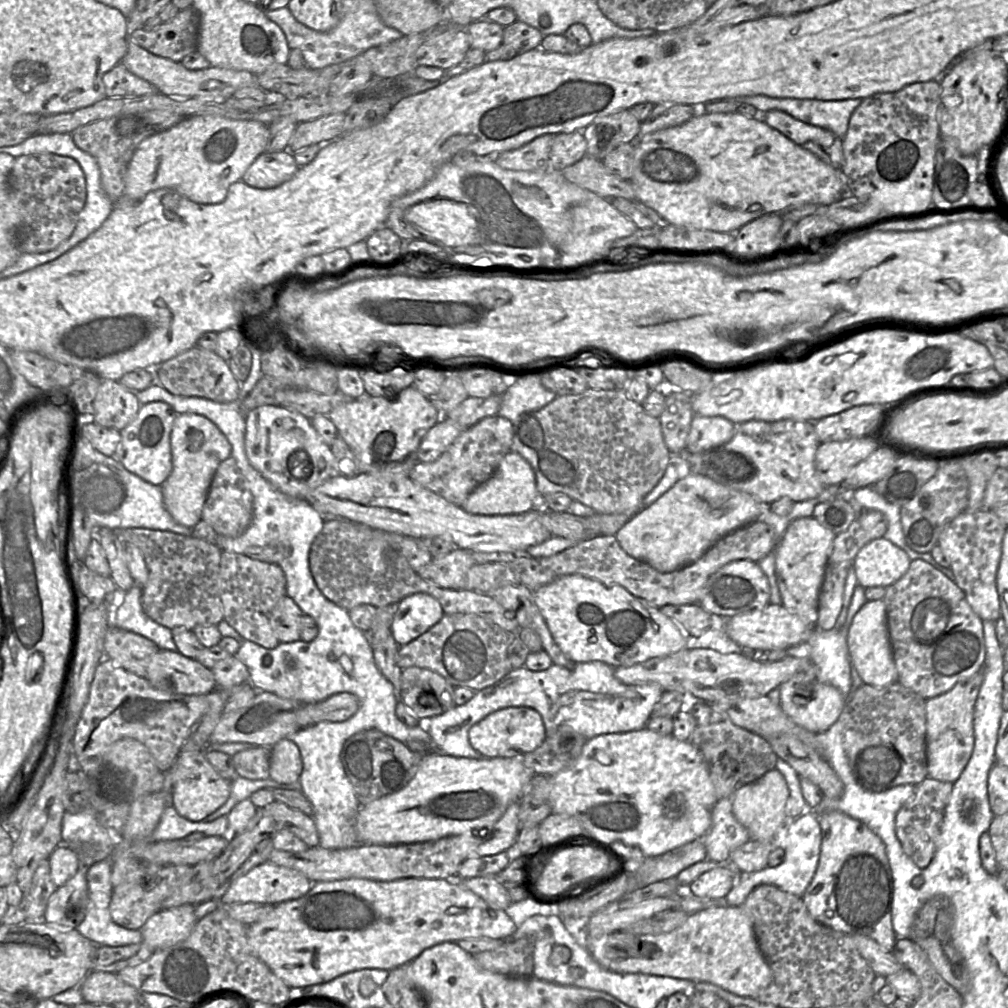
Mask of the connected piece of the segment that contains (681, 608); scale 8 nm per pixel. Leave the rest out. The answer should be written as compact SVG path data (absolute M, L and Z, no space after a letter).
M698 603L664 605L659 610L679 624L688 636L701 636L711 624L711 614Z

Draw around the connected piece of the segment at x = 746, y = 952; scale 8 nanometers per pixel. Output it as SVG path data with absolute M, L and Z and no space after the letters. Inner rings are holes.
M712 906L689 915L686 922L668 933L635 935L625 930L616 931L596 938L588 938L588 951L604 968L617 973L642 973L707 982L741 997L755 997L767 988L773 973L765 960L754 932L750 917L741 906Z

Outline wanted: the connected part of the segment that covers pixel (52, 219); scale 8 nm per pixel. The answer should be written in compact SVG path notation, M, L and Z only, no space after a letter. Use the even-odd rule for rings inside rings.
M42 152L19 156L15 158L7 183L17 196L17 209L21 217L17 245L21 253L43 253L53 250L71 236L87 196L84 172L74 159Z

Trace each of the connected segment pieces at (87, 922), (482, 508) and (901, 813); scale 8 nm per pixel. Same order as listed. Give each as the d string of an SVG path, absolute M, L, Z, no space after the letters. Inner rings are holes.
M106 859L93 864L87 870L88 905L84 920L76 930L96 945L119 947L139 944L143 941L140 930L130 930L117 925L111 918L110 902L113 886L111 884L112 862Z
M510 451L501 460L493 475L468 496L461 508L475 515L516 515L530 511L539 502L540 495L532 467L521 455Z
M927 777L915 785L913 795L902 805L895 817L895 833L905 854L921 869L926 868L935 853L944 812L953 783Z

